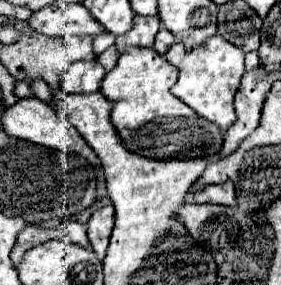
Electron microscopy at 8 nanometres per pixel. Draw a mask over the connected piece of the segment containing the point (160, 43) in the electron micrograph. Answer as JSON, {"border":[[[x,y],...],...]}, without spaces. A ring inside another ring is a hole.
{"border":[[[160,28],[160,32],[158,32],[158,36],[156,36],[156,44],[154,44],[154,50],[158,52],[158,54],[166,54],[168,52],[168,48],[172,46],[176,42],[176,36],[170,32],[170,30],[166,30],[166,28]]]}

